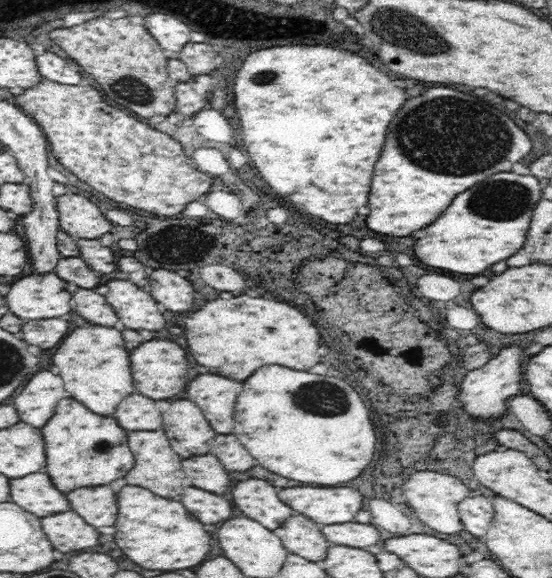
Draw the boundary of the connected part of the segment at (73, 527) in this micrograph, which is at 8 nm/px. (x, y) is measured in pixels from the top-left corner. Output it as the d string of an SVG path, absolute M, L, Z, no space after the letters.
M74 510L42 518L42 528L52 546L64 554L74 550L88 552L100 544L100 534L96 532L96 528L90 526Z

